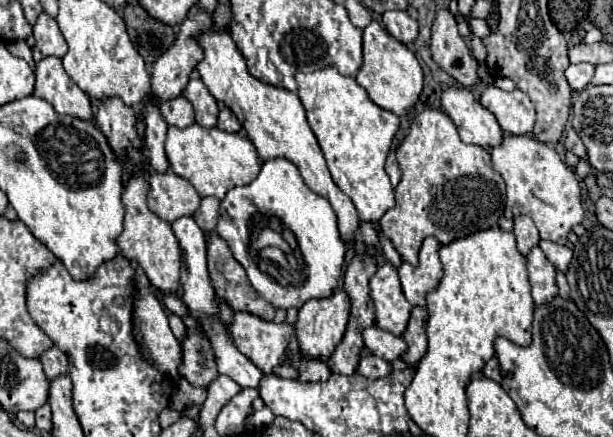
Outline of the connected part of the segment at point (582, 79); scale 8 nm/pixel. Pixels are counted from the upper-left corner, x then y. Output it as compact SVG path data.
M570 64L566 70L566 78L568 78L572 90L576 90L576 92L584 90L592 82L592 76L594 76L592 64Z

